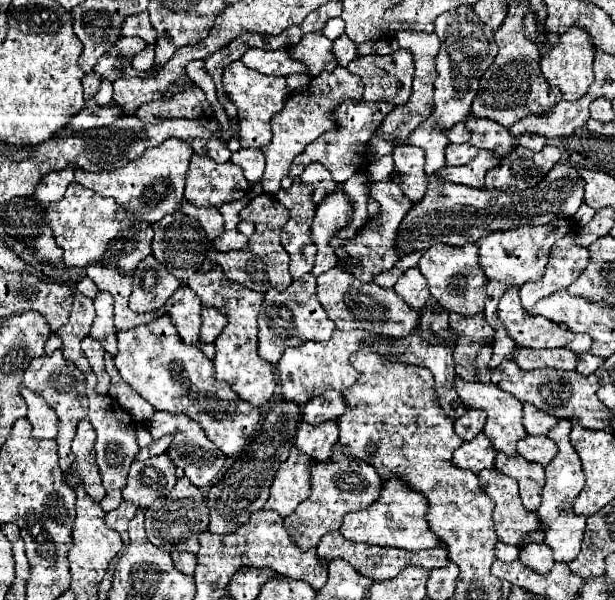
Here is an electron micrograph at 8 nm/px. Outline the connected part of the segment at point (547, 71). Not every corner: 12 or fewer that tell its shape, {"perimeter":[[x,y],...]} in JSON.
{"perimeter":[[570,27],[540,59],[544,79],[566,101],[586,95],[594,47]]}

